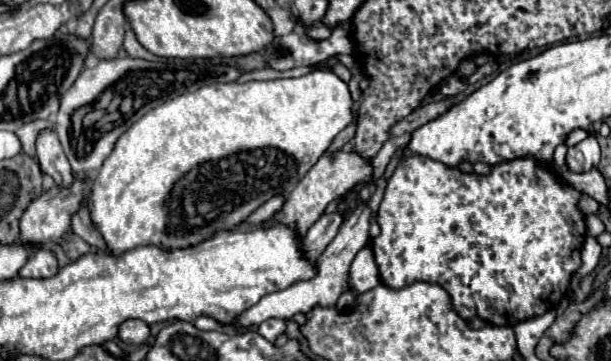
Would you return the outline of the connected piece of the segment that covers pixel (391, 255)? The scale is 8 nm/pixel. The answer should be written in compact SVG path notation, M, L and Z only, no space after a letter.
M407 155L401 159L397 169L389 177L383 201L377 211L377 223L381 227L381 233L379 233L379 237L373 239L373 253L375 253L375 263L379 267L381 281L393 289L403 289L415 281L437 283L443 289L447 289L447 293L453 299L455 311L463 319L481 317L493 325L515 325L515 323L527 321L531 317L543 315L549 309L555 309L559 305L559 301L569 291L571 275L581 267L581 249L583 249L585 233L587 233L585 215L579 209L581 197L583 197L583 193L577 191L575 187L571 187L569 183L563 183L557 177L557 173L551 169L549 163L539 163L533 157L517 157L517 159L511 159L505 163L497 163L491 167L491 171L487 175L477 175L477 173L463 173L457 167L447 167L445 163L423 157L423 155Z

